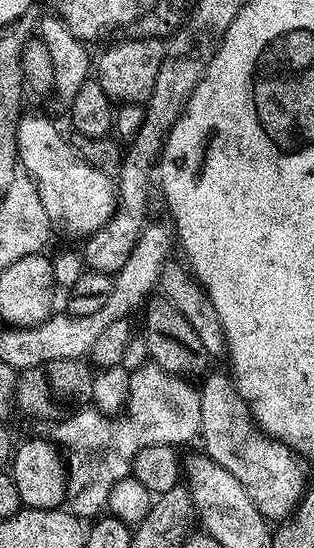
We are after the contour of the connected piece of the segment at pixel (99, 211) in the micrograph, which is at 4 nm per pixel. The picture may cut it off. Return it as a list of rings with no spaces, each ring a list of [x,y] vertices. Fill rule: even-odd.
[[[23,113],[18,119],[18,160],[21,169],[29,174],[38,185],[40,200],[44,200],[44,212],[48,212],[51,223],[55,227],[63,226],[70,234],[89,236],[98,231],[103,224],[114,217],[116,186],[111,175],[92,168],[74,151],[73,145],[42,114]]]

